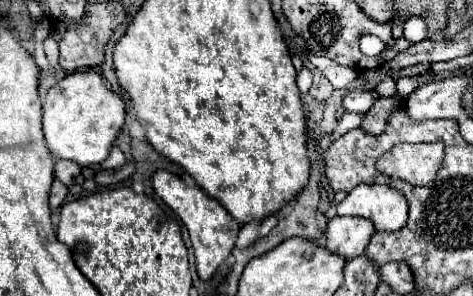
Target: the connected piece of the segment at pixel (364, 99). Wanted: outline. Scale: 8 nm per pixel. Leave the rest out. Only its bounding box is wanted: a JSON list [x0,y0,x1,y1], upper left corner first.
[344,88,374,116]

